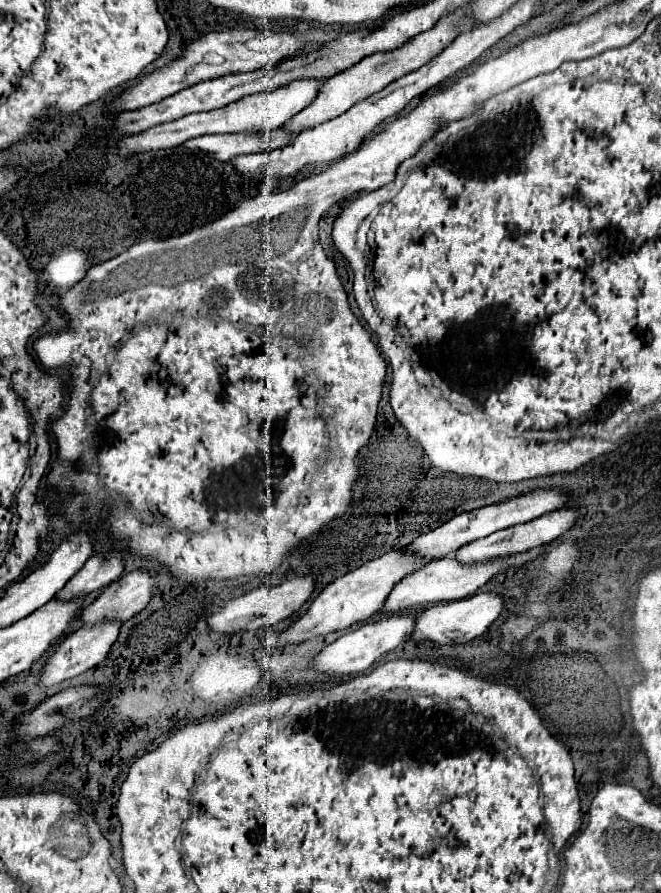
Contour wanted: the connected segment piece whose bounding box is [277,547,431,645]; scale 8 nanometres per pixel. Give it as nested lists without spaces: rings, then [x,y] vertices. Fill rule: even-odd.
[[[409,547],[391,549],[391,551],[383,553],[381,557],[373,559],[373,561],[367,561],[359,569],[355,569],[355,571],[351,571],[351,573],[335,579],[333,583],[329,583],[317,595],[317,599],[309,605],[307,613],[303,617],[299,617],[295,623],[291,623],[291,627],[279,635],[277,645],[301,643],[301,641],[307,641],[307,639],[317,637],[317,635],[327,635],[331,631],[347,629],[347,627],[353,627],[357,623],[369,621],[377,611],[383,609],[389,593],[393,591],[393,587],[401,579],[405,579],[407,575],[423,569],[429,563],[431,563],[429,557],[419,557],[417,551],[413,551]]]

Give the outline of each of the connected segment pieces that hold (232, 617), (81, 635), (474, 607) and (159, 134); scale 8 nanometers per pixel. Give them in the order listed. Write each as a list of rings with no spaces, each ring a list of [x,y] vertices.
[[[305,575],[305,577],[293,577],[277,587],[259,587],[253,589],[251,593],[231,599],[221,611],[213,613],[207,623],[213,631],[221,631],[221,633],[235,633],[235,631],[247,631],[247,629],[259,629],[259,627],[267,627],[267,625],[277,625],[285,619],[289,619],[293,613],[297,613],[305,601],[311,599],[315,591],[315,577]]]
[[[107,619],[107,621],[95,623],[95,625],[83,625],[81,629],[73,631],[73,633],[67,633],[67,635],[61,639],[59,647],[51,653],[47,665],[43,667],[41,683],[43,683],[43,685],[57,685],[57,683],[63,683],[63,681],[71,679],[71,677],[77,677],[77,675],[89,671],[91,667],[99,665],[99,663],[107,657],[111,645],[117,641],[119,627],[121,627],[121,625],[123,625],[123,623],[117,621],[117,619]]]
[[[475,593],[465,599],[439,603],[439,605],[425,609],[425,613],[421,613],[421,617],[417,619],[417,629],[409,637],[429,639],[429,641],[435,641],[441,645],[451,643],[451,641],[467,643],[467,641],[483,635],[503,611],[505,611],[505,601],[499,593]]]
[[[295,79],[295,81],[283,85],[283,87],[275,89],[275,91],[263,91],[263,93],[257,93],[257,95],[249,95],[249,97],[245,97],[241,101],[229,103],[227,107],[221,107],[221,109],[215,109],[215,111],[191,113],[191,115],[185,115],[181,119],[155,125],[155,127],[143,131],[139,135],[131,135],[131,137],[121,139],[119,153],[133,155],[133,153],[149,151],[149,149],[169,149],[173,145],[185,143],[187,139],[209,135],[209,133],[241,133],[241,131],[251,133],[251,131],[277,129],[285,121],[289,121],[293,115],[297,115],[299,111],[309,107],[315,101],[315,97],[317,97],[317,93],[319,93],[319,89],[321,89],[321,85],[325,81],[327,79]]]

